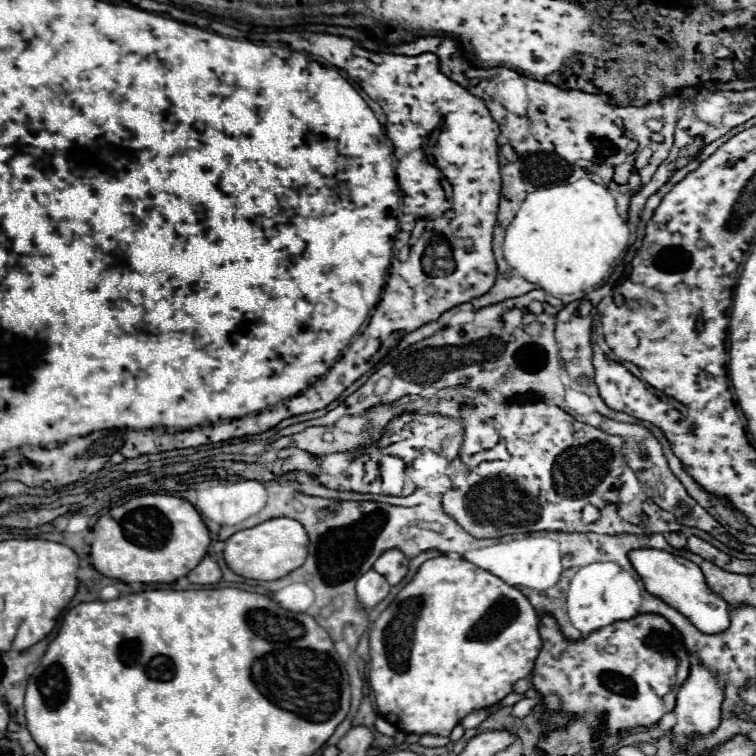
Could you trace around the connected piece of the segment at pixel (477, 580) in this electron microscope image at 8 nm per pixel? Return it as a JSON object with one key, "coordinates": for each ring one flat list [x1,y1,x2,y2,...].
{"coordinates":[[437,556,433,560,427,560,419,572,415,574,415,578,397,594,397,598,385,608,385,612,375,620,371,632,369,632,369,652,371,652,371,664,369,664,369,684,375,692,375,702,377,702,377,710,379,714,391,722,397,730,405,732,405,734,417,734,417,736,449,736,451,730,471,712,487,708,499,700,503,700,507,694,511,694,511,686,521,680,527,678,533,670,533,662,541,650,541,638,537,632,539,626,539,616,535,612,535,608,529,604,529,600,515,588,505,584,503,580,499,580,497,576,493,576,487,570,481,570,473,564,469,564,463,558,451,558,451,556]]}

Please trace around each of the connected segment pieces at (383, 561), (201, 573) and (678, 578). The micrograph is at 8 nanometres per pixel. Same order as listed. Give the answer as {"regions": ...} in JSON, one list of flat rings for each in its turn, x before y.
{"regions":[[[391,550,391,552,385,552,381,558,377,558,373,570,379,572,391,586,397,586,407,574,407,564,409,562,399,550]],[[207,556,201,560,201,564,195,568,195,570,191,570,189,572,189,582,191,584,199,584,199,586,213,586,213,584,217,584,219,580,221,580,221,570,219,570,219,566,213,562,213,560,209,560]],[[633,550,629,554,629,560,631,560,633,568,637,570,637,574,641,576,645,590,649,594,661,598,675,610,679,610,685,618,691,620,691,624,697,630,701,630,703,634,721,634,729,628,729,624,731,624,729,604,719,594,711,592,711,588,705,582,705,576,697,564,693,564,691,560,687,560,683,556,663,552,663,550]]]}

